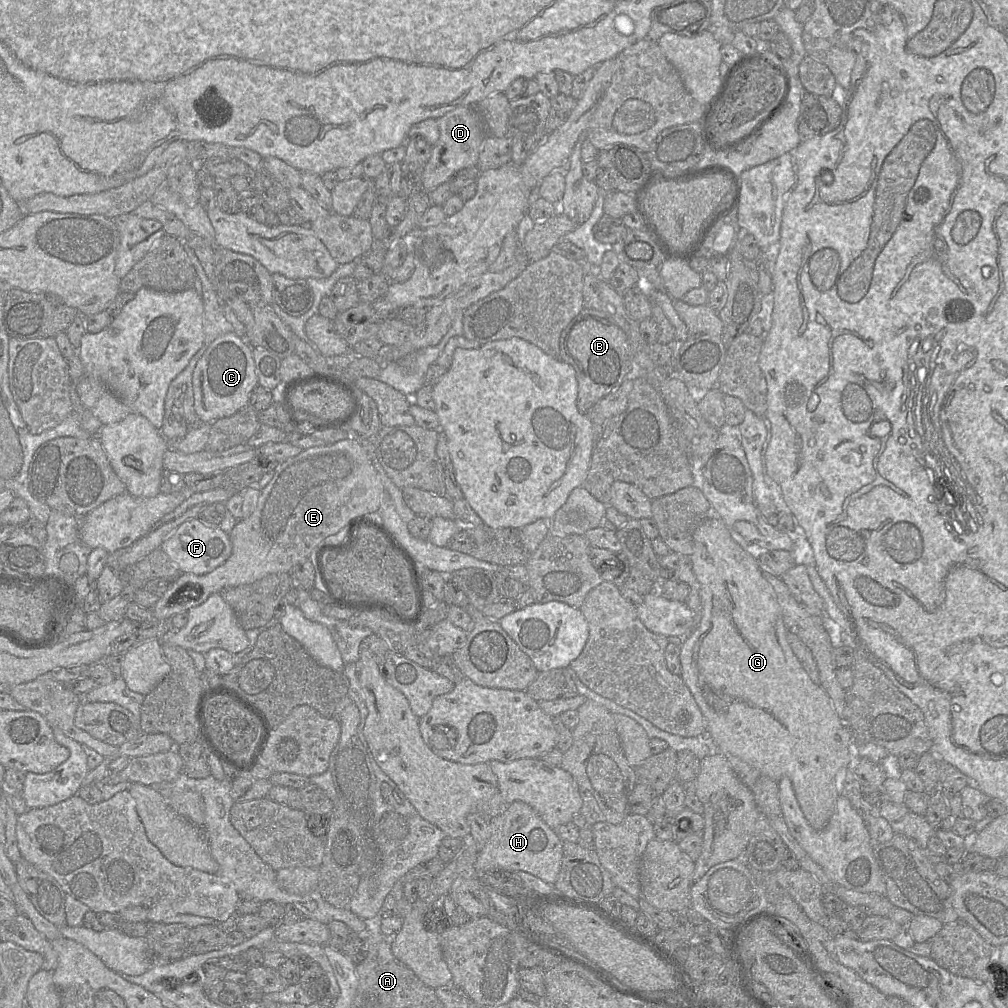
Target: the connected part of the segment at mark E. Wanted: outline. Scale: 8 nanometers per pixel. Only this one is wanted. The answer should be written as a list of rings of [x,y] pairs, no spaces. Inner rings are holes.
[[[351,436],[331,445],[312,447],[301,451],[295,457],[279,463],[270,482],[261,489],[256,508],[247,518],[239,520],[229,538],[232,545],[230,557],[213,571],[196,575],[181,573],[172,585],[153,606],[152,613],[159,621],[169,621],[178,613],[201,605],[213,593],[219,593],[225,587],[236,587],[253,583],[269,574],[290,573],[299,562],[309,560],[317,555],[320,547],[328,543],[327,537],[337,534],[352,522],[363,518],[377,516],[384,504],[384,488],[366,449],[357,436]],[[200,586],[201,595],[190,599],[191,592],[186,588]]]

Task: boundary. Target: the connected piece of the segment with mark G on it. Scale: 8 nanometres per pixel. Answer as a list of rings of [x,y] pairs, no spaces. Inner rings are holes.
[[[716,515],[705,519],[693,534],[693,553],[691,554],[693,572],[700,584],[701,618],[698,625],[686,638],[680,649],[681,678],[689,688],[703,716],[707,720],[707,735],[716,744],[721,753],[730,753],[759,770],[762,774],[778,782],[787,776],[792,781],[795,796],[805,818],[816,830],[822,830],[834,813],[836,802],[840,796],[838,791],[838,775],[842,768],[852,767],[856,760],[854,741],[851,731],[838,716],[832,700],[820,686],[815,684],[793,653],[788,640],[787,628],[777,600],[776,593],[764,576],[757,560],[757,554],[745,551],[731,536],[724,522]]]

